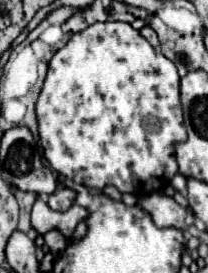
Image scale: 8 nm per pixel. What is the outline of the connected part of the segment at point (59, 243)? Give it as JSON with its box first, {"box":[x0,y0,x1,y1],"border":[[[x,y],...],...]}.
{"box":[43,231,67,255],"border":[[[49,231],[49,233],[43,235],[43,239],[45,239],[45,245],[49,247],[49,251],[51,251],[53,255],[61,255],[61,253],[65,251],[67,239],[65,239],[59,231]]]}

